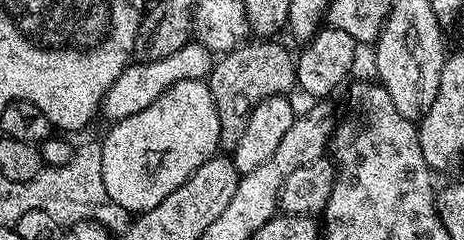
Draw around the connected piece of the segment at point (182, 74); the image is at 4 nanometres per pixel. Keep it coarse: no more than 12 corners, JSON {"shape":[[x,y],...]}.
{"shape":[[196,42],[130,63],[101,99],[109,122],[137,116],[171,86],[205,80],[214,53]]}

